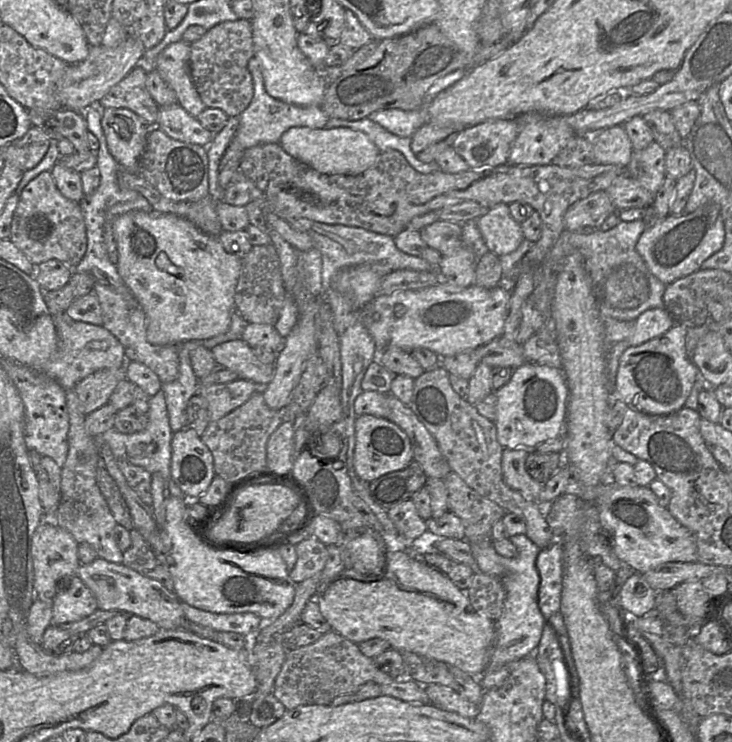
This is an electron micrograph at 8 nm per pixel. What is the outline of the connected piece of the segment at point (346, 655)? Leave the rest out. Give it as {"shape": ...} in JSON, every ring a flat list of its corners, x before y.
{"shape":[[329,631,314,643,287,652,275,679,272,695,287,710,306,705,329,706,337,697,353,694,366,683,388,685,393,681,394,678,381,671,372,658,361,653,358,644]]}

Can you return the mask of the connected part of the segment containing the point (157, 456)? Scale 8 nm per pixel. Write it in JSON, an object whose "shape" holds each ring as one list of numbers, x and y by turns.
{"shape":[[162,391,149,399,147,417,148,422,146,427,139,432,122,434,112,429,104,433,98,442,100,454,102,448,106,447,115,457,117,462,124,459,133,465,144,468,152,475,160,474,165,478,170,478,171,439,173,432,169,425,165,397]]}

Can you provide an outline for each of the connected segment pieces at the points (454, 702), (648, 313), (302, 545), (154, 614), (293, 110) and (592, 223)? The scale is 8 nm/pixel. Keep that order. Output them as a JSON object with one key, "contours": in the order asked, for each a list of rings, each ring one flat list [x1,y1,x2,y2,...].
{"contours":[[[437,684,425,686,430,704,448,712,454,712,464,718,475,719,480,707,475,705,449,687]],[[664,307,644,311,635,319,633,332,627,337,629,346,637,346,664,334,678,321]],[[314,538,298,542,295,546,297,560,289,577,295,584,319,573,328,558,326,545]],[[97,558,90,564,80,564,76,575,95,595,98,609,135,615,155,623,160,629,182,628,187,621,184,616,182,604,175,593,167,590,159,581,144,576,123,564,115,564,104,559]],[[251,58,248,69,253,78,254,94,248,107,238,116,239,124,231,141,236,141,243,149,260,144,277,144,281,136,293,127,324,128,331,118,319,106,299,106,288,104,271,97,265,89,259,60]],[[598,191,568,208,564,215,564,228,570,232,578,232,585,228,598,228,614,212,615,206,607,192]]]}

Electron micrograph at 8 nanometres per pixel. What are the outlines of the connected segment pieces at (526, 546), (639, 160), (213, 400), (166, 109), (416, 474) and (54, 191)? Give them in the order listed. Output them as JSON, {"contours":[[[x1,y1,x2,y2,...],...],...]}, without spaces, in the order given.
{"contours":[[[526,534,514,535,509,539,517,548,517,555,514,558,507,558,497,554,491,546,483,548,478,537,466,539,471,546,478,570,499,578,506,591,503,612,494,623,495,640,483,675,494,673,504,665,511,665,533,654,540,642,543,628,548,622,538,604,540,577,536,567,536,560,541,549]],[[656,142,645,149,633,151,625,173,641,187,651,193,656,193,666,176,666,151]],[[242,378,207,387,199,385,187,404,185,429,193,429,201,437,211,422,245,403,260,389,256,383]],[[179,104,160,107,156,124,169,137,195,145,208,146,214,134]],[[412,461,403,470,390,472,369,482,372,499,385,510,410,500,411,496,425,487,427,476,419,463]],[[50,171,40,173,20,193,9,240,36,266,55,259,74,269,83,258,87,241,80,203,60,193]]]}

